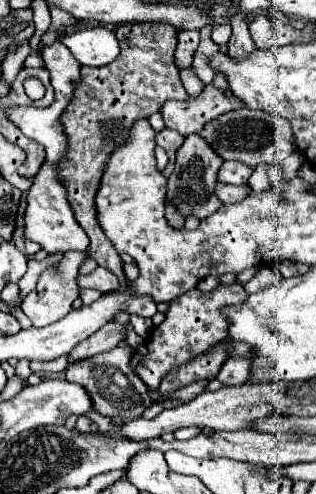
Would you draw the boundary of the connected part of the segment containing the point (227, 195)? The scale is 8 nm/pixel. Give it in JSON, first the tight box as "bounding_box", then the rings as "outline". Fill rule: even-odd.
{"bounding_box":[217,184,251,204],"outline":[[[217,184],[217,196],[223,204],[235,204],[241,202],[243,198],[247,198],[247,194],[251,194],[251,186],[249,184],[241,184],[241,186],[233,186],[233,184]]]}

